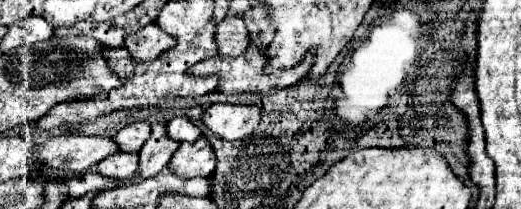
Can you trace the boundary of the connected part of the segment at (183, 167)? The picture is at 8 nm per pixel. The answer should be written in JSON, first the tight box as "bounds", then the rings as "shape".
{"bounds":[169,137,217,179],"shape":[[[199,137],[199,141],[181,143],[179,151],[171,157],[169,167],[175,173],[189,179],[189,177],[197,177],[197,175],[209,177],[215,171],[215,163],[217,163],[215,151],[209,145],[207,137]]]}

